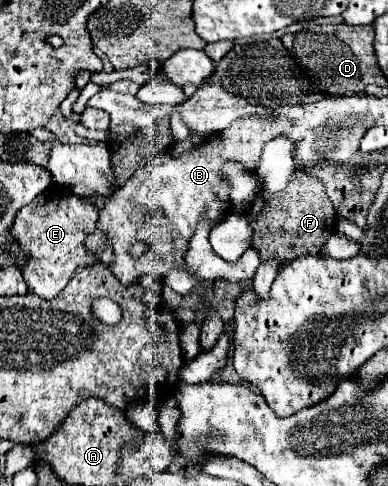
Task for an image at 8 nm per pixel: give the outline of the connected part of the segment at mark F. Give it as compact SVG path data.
M302 168L292 174L286 190L270 194L266 198L260 198L258 194L248 206L246 216L250 226L254 228L252 242L258 248L260 258L276 258L282 262L294 260L304 254L322 254L322 246L332 236L336 224L336 208L330 202L324 184Z

